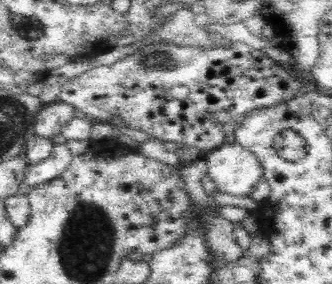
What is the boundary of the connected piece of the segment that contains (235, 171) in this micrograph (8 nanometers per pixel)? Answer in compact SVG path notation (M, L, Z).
M232 141L203 155L201 162L219 192L251 197L263 177L257 156Z

